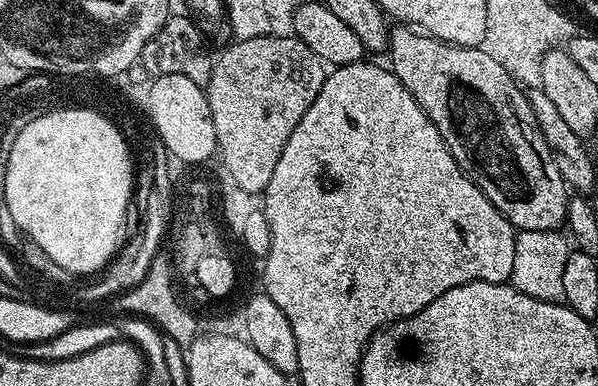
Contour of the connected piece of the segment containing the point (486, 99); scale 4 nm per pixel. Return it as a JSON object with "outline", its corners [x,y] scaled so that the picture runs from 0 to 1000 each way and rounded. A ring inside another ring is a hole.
{"outline":[[[664,60],[651,78],[651,122],[647,130],[649,166],[654,171],[657,192],[681,225],[681,236],[701,267],[704,285],[727,319],[741,370],[754,391],[761,422],[778,448],[784,466],[791,469],[814,505],[818,523],[838,549],[844,565],[856,578],[865,598],[915,598],[916,593],[936,596],[945,583],[945,539],[952,534],[953,503],[948,497],[945,469],[936,459],[935,435],[928,433],[923,396],[915,386],[908,350],[898,326],[895,298],[890,295],[890,277],[880,267],[880,233],[868,225],[866,215],[828,158],[819,142],[811,142],[803,122],[786,122],[783,117],[749,117],[746,106],[734,106],[729,96],[716,93],[696,73],[676,60]]]}

